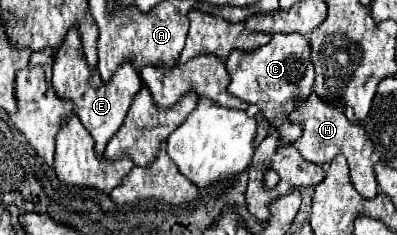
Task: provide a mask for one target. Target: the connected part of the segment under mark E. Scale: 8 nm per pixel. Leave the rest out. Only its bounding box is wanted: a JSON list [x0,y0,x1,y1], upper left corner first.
[53,28,143,156]

